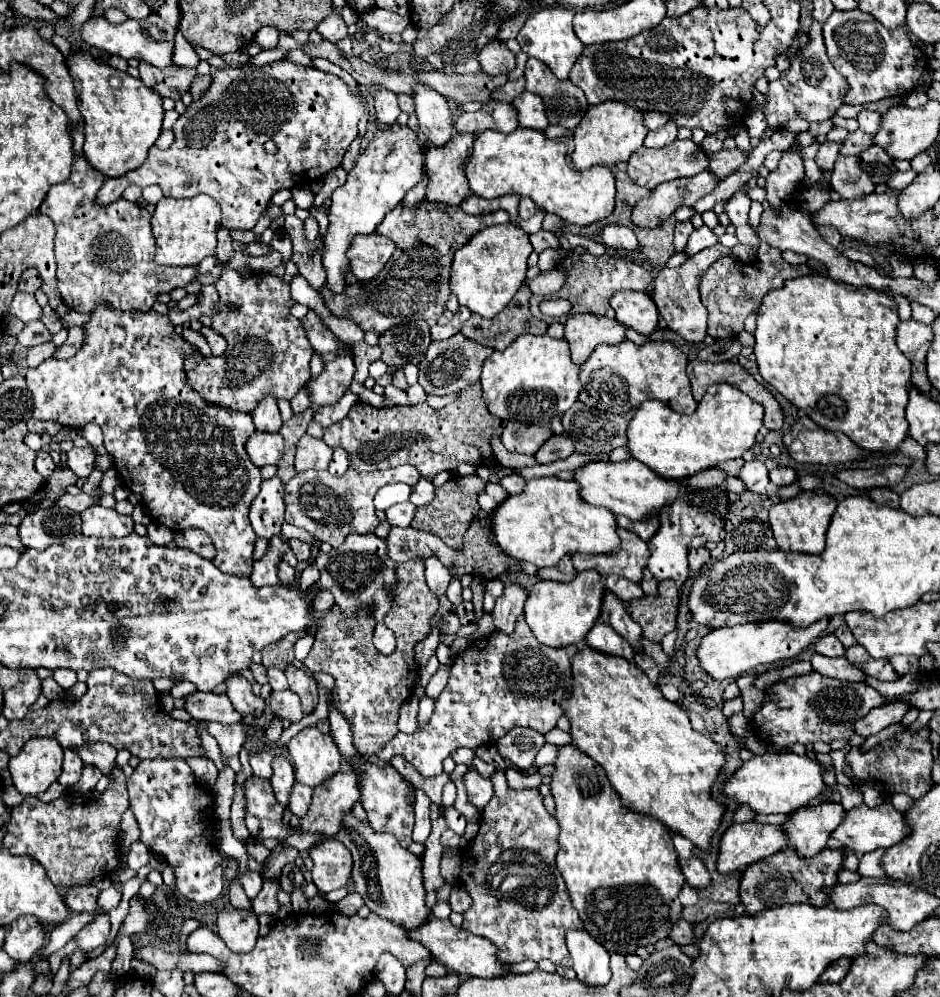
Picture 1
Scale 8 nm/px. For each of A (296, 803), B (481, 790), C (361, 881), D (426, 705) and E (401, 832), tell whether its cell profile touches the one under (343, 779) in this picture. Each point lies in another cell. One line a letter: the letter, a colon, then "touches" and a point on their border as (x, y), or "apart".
A: touches (309, 806)
B: apart
C: touches (342, 823)
D: apart
E: touches (360, 783)

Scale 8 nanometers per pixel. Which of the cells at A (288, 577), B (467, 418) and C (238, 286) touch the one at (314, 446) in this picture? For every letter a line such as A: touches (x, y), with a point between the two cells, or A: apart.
A: apart
B: touches (326, 443)
C: apart

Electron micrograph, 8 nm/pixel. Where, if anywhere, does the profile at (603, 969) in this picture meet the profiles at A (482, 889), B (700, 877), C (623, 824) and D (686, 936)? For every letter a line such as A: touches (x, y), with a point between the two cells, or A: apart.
A: touches (566, 943)
B: apart
C: touches (596, 940)
D: apart

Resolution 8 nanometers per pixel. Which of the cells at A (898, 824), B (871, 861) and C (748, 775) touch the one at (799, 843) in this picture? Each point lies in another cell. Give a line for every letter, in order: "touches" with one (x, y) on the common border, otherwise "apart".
A: touches (839, 824)
B: apart
C: touches (797, 808)

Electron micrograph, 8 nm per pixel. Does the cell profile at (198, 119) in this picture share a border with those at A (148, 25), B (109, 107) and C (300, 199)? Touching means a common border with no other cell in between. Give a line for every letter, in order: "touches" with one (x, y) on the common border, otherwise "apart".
A: apart
B: touches (133, 168)
C: touches (298, 185)

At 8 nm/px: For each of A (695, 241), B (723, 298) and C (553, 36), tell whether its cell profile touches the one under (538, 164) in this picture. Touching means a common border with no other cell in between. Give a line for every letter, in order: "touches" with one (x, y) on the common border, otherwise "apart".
A: apart
B: apart
C: apart

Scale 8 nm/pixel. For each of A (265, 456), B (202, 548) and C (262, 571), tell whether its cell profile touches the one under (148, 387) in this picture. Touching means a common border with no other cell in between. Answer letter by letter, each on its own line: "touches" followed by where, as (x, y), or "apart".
A: touches (248, 453)
B: touches (205, 533)
C: touches (251, 568)

